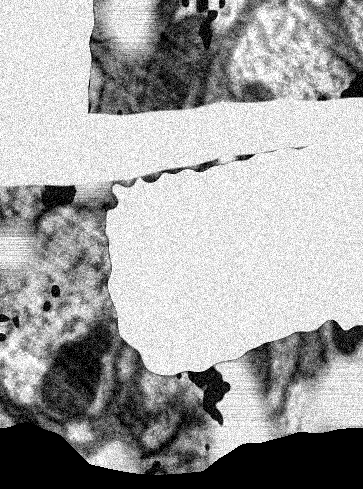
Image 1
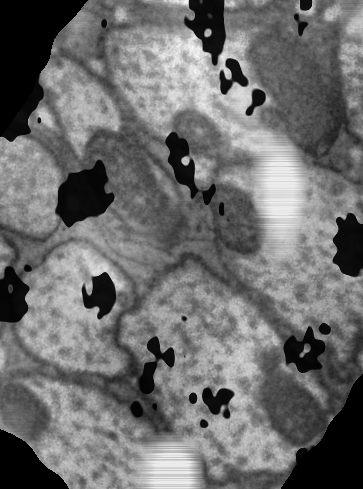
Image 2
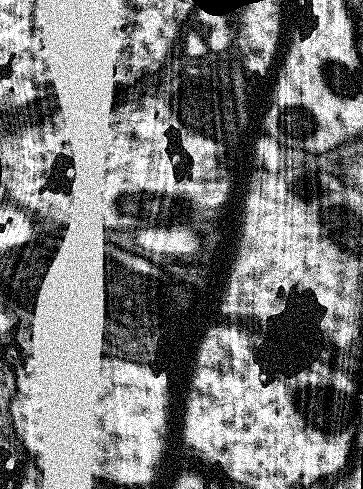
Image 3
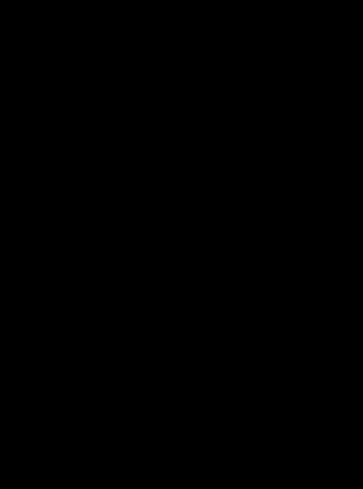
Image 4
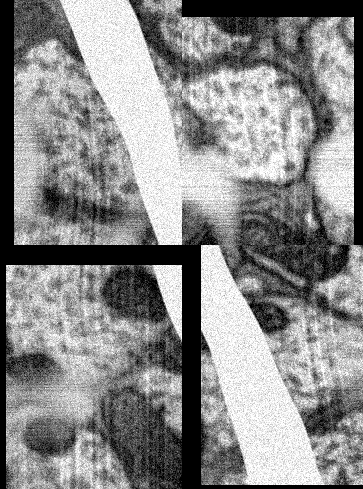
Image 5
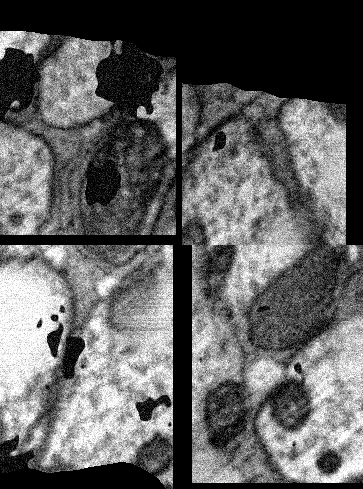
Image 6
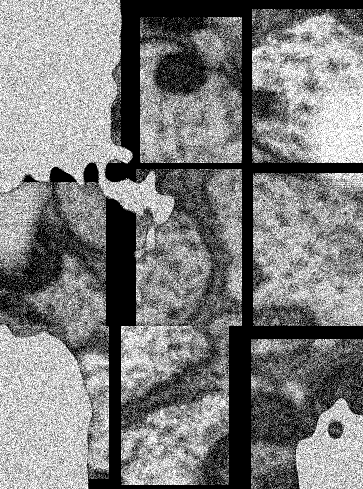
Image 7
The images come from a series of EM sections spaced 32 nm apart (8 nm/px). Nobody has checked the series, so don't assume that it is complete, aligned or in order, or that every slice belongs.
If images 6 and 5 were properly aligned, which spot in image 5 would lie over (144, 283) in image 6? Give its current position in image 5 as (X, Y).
(152, 303)

